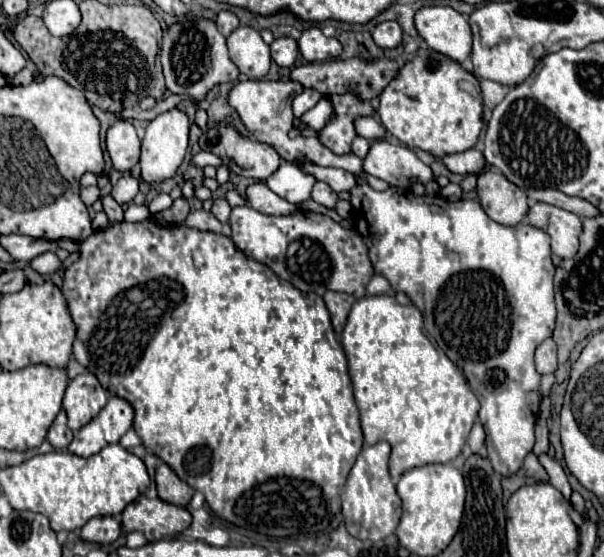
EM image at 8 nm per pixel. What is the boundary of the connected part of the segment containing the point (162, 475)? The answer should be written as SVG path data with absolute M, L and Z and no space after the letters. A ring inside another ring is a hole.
M161 464L155 472L155 482L157 482L157 492L159 498L169 502L169 504L177 504L177 506L187 506L191 496L195 494L195 490L191 486L187 486L183 480L179 480L179 476L167 466Z

